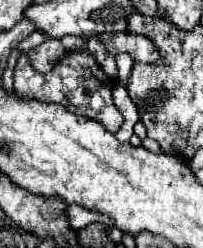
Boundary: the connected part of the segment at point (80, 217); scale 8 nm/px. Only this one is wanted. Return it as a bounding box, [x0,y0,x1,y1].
[68,205,112,229]

